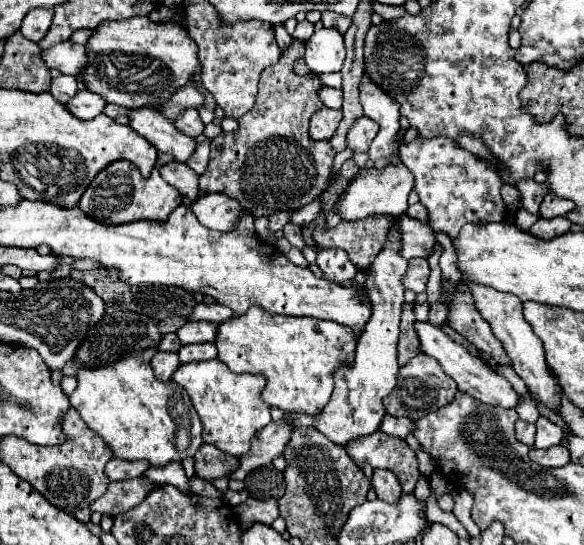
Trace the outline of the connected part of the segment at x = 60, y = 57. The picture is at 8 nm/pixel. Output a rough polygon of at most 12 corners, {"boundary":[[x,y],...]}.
{"boundary":[[71,41],[43,51],[49,69],[83,79],[85,45]]}

